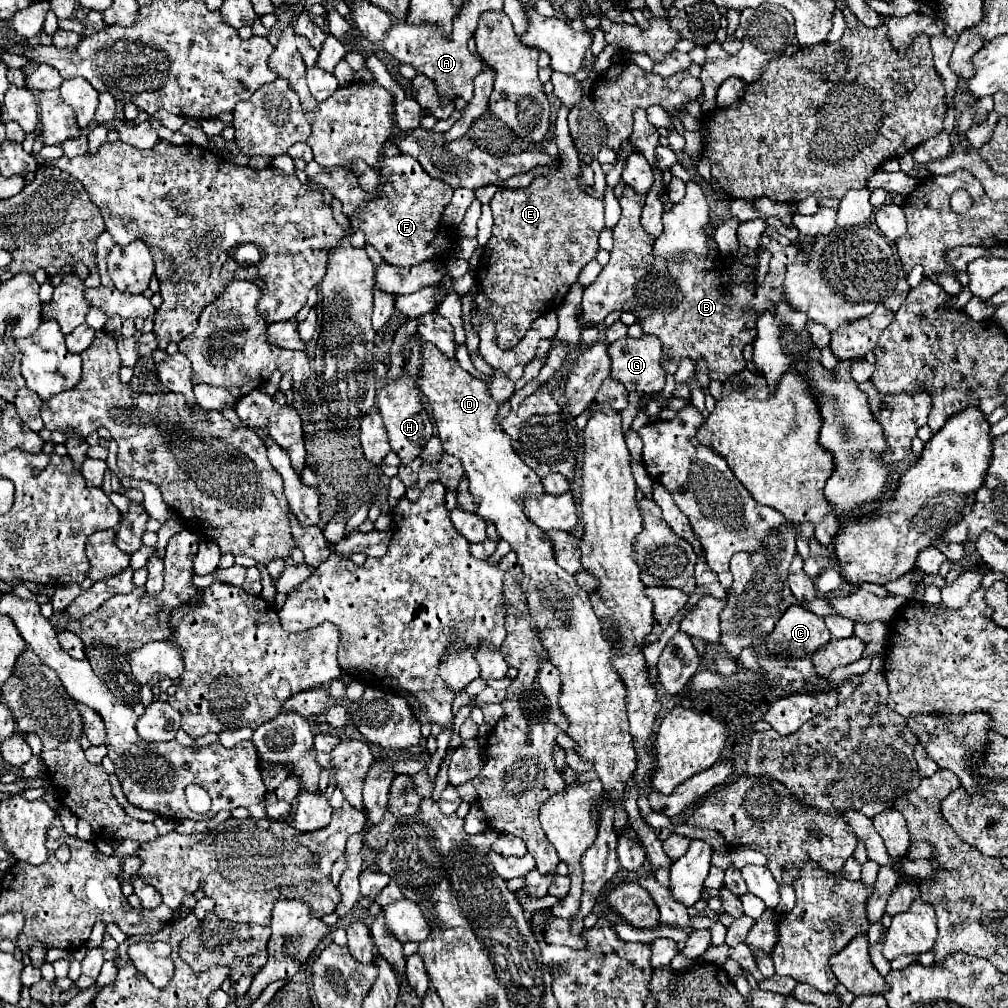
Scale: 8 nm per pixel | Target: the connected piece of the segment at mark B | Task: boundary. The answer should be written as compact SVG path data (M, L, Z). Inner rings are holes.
M625 186L623 194L619 198L619 204L623 208L623 214L621 214L621 220L617 222L617 226L613 228L615 244L613 244L613 250L611 250L611 260L601 270L597 280L593 284L589 284L583 292L581 322L585 326L599 326L609 312L613 312L613 310L631 310L631 312L637 314L637 318L641 318L641 326L643 326L645 334L655 334L661 340L661 344L671 350L671 360L663 358L663 362L661 362L663 368L667 370L667 374L675 374L677 362L683 356L687 356L687 358L701 358L703 356L707 360L711 380L725 382L731 374L741 372L745 368L743 346L753 342L755 334L757 334L755 332L755 318L765 310L773 310L775 298L779 298L781 292L783 292L785 268L787 268L789 262L795 262L795 258L799 254L799 248L795 244L783 246L773 236L763 234L761 246L765 246L773 254L765 284L757 286L755 282L751 282L747 286L733 286L731 284L729 264L725 262L725 258L711 260L711 258L699 258L695 254L685 254L683 264L677 264L677 262L665 264L661 258L653 258L651 252L653 252L653 242L655 240L643 230L641 220L639 220L641 210L645 206L645 194L637 194L637 192L631 190L631 186Z

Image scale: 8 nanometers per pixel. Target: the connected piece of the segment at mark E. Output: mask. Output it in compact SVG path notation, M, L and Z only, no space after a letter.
M563 166L549 176L535 178L529 188L497 192L489 202L495 224L475 270L475 280L491 298L489 312L497 322L497 344L501 350L517 346L525 330L541 314L561 308L581 268L595 258L597 238L605 226L603 200L589 196L577 186L577 180L573 180L577 172L569 172Z

